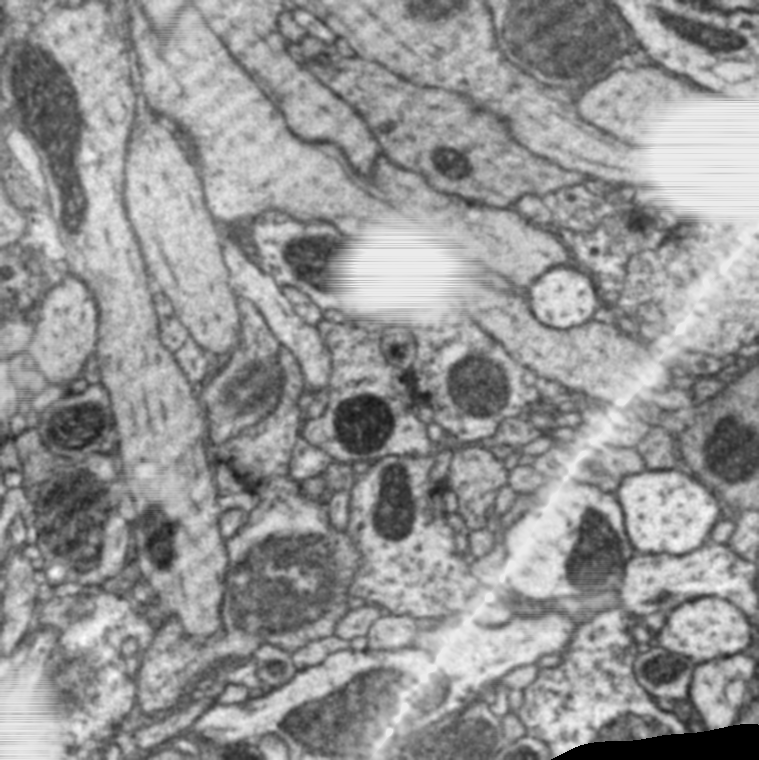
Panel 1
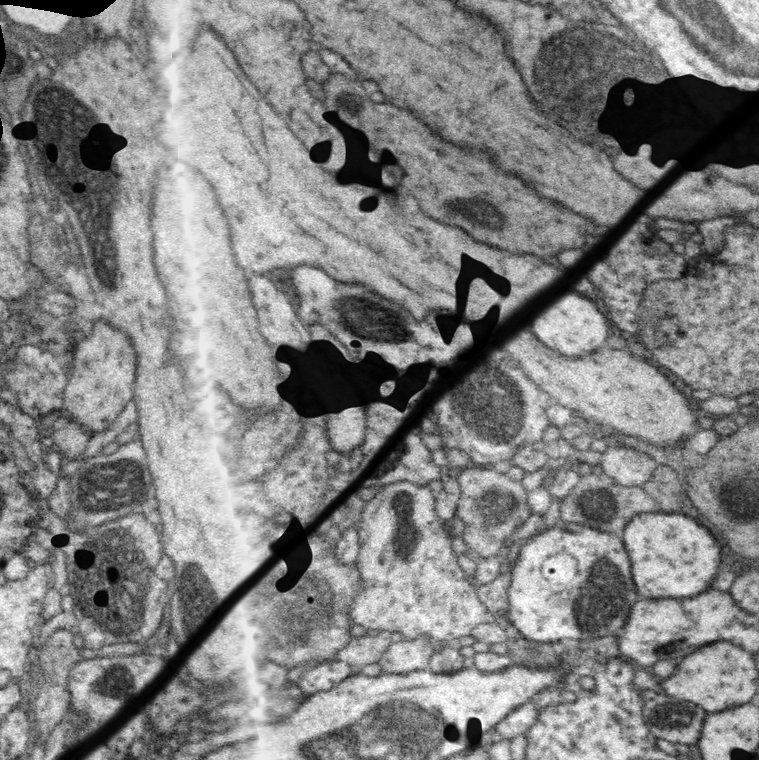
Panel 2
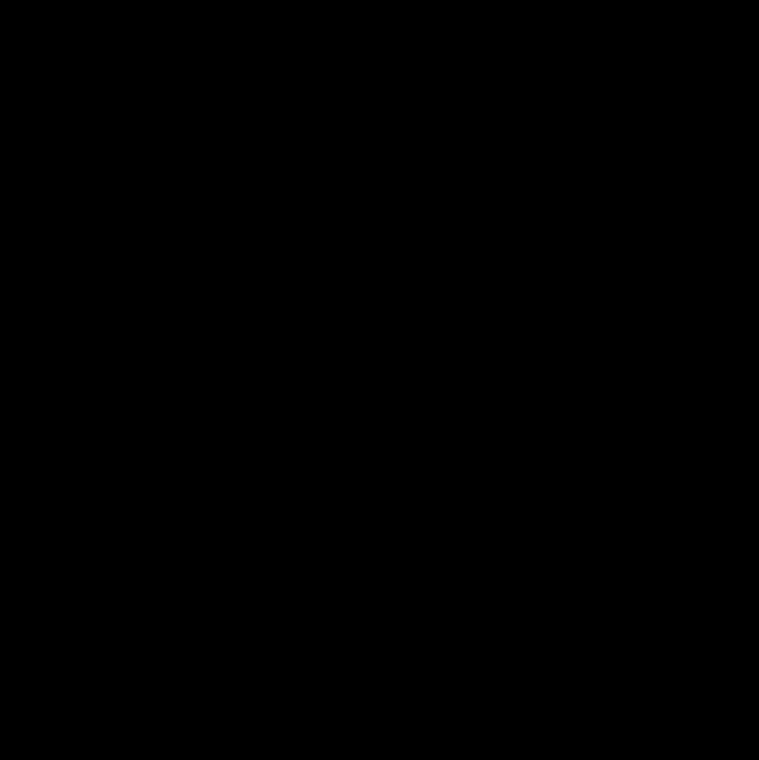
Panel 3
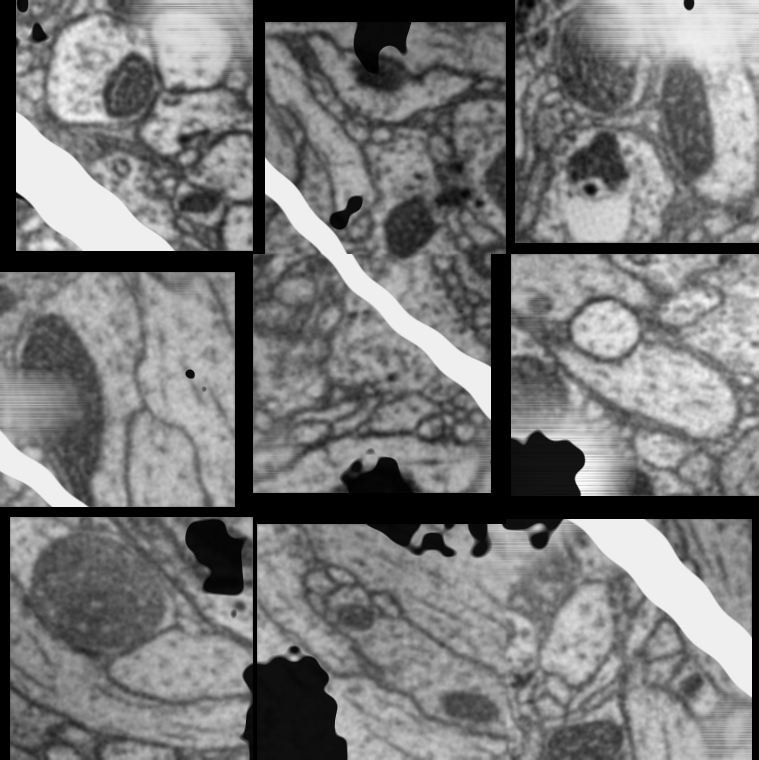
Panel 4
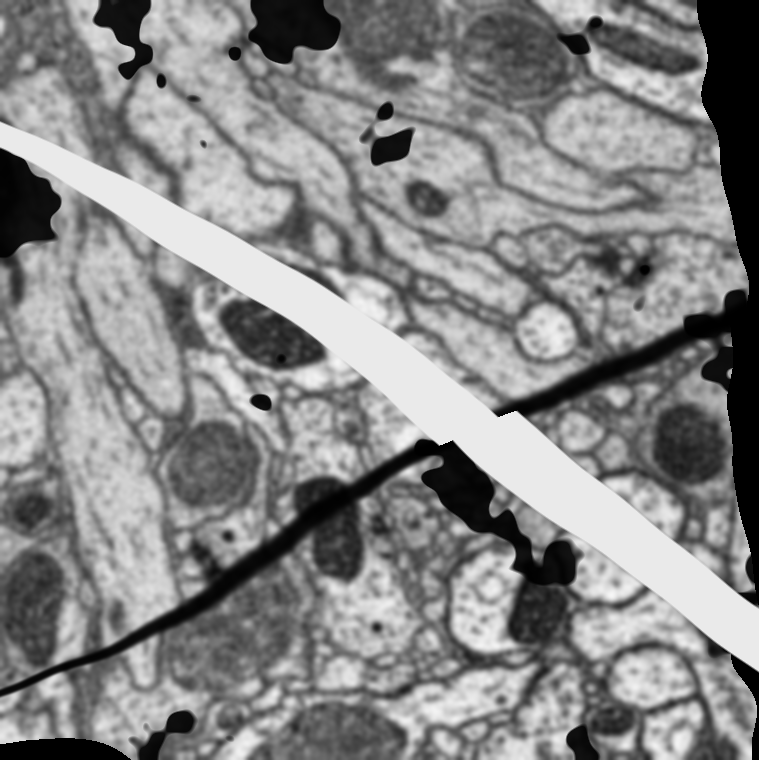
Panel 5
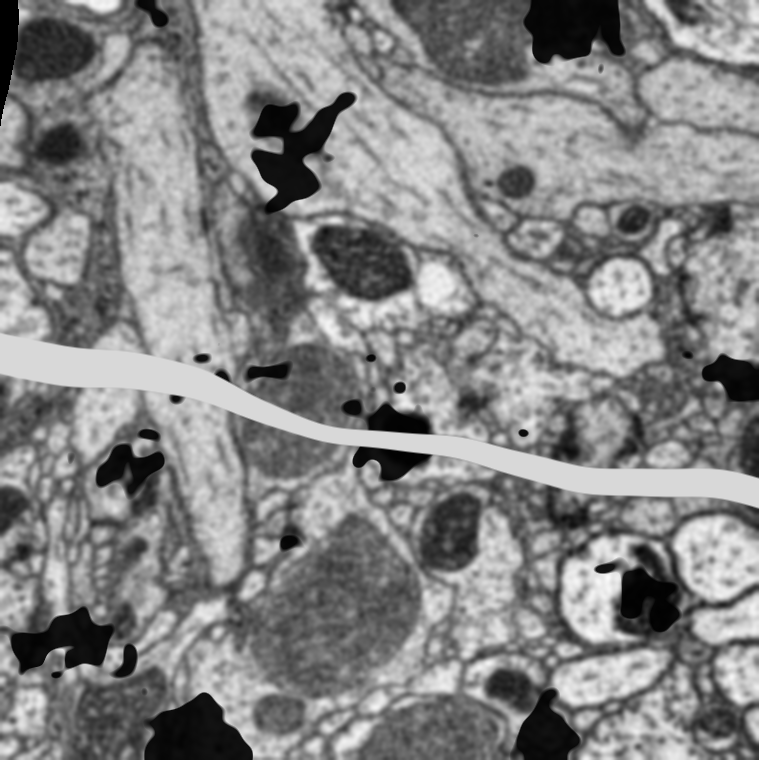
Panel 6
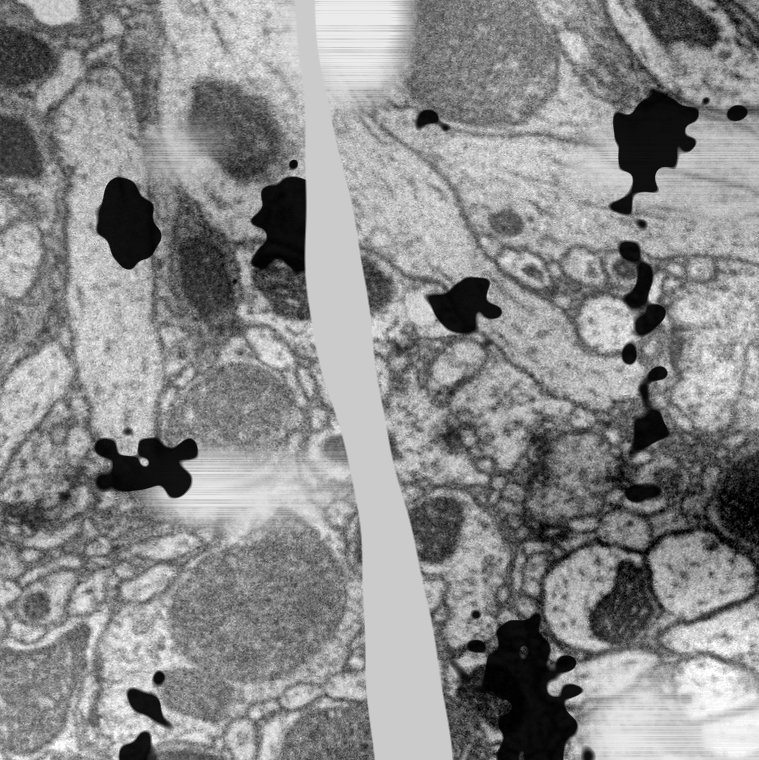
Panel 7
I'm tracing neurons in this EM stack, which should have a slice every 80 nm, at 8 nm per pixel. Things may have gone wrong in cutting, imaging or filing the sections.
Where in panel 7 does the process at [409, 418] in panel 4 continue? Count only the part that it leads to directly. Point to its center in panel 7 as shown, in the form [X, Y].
[359, 686]

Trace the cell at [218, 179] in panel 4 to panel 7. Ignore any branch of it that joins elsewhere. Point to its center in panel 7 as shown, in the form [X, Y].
[707, 688]

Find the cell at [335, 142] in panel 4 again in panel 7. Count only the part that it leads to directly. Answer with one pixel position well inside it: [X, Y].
[275, 353]

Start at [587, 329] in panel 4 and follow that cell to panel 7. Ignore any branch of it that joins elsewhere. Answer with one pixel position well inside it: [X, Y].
[608, 324]

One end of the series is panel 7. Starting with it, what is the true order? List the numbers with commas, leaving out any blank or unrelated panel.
7, 6, 5, 1, 2, 4

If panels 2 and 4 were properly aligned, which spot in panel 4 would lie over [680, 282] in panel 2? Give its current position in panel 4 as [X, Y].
[710, 268]

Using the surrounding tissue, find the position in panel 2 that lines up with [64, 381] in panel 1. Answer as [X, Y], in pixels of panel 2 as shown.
[98, 440]

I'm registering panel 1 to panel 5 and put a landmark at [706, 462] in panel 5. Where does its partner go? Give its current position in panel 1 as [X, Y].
[750, 462]

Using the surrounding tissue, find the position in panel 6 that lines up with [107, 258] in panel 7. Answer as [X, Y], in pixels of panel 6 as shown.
[164, 243]

